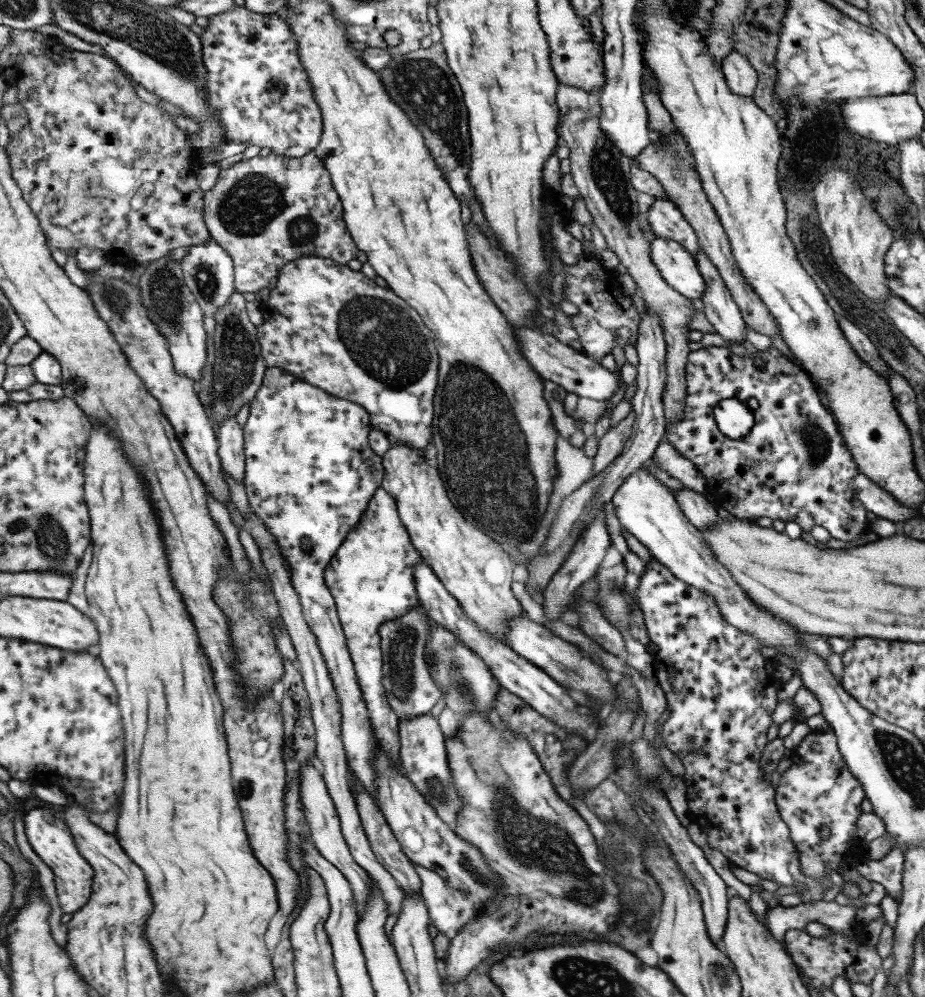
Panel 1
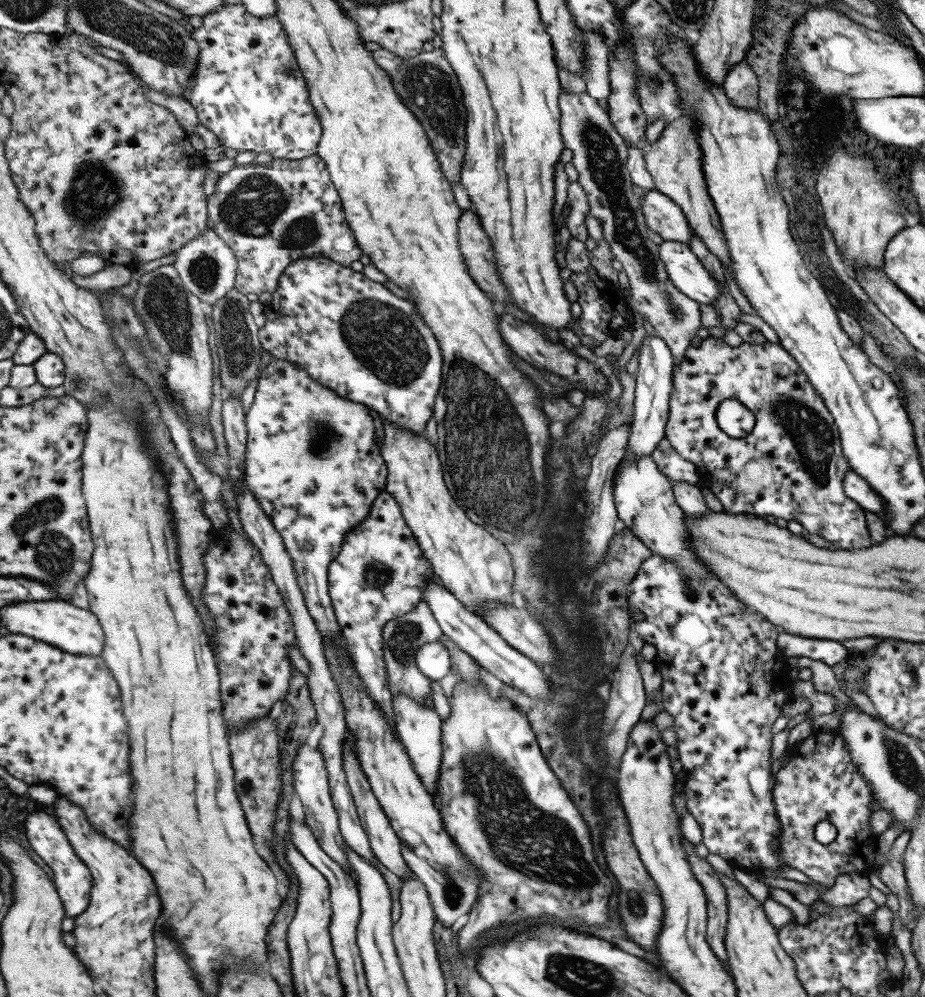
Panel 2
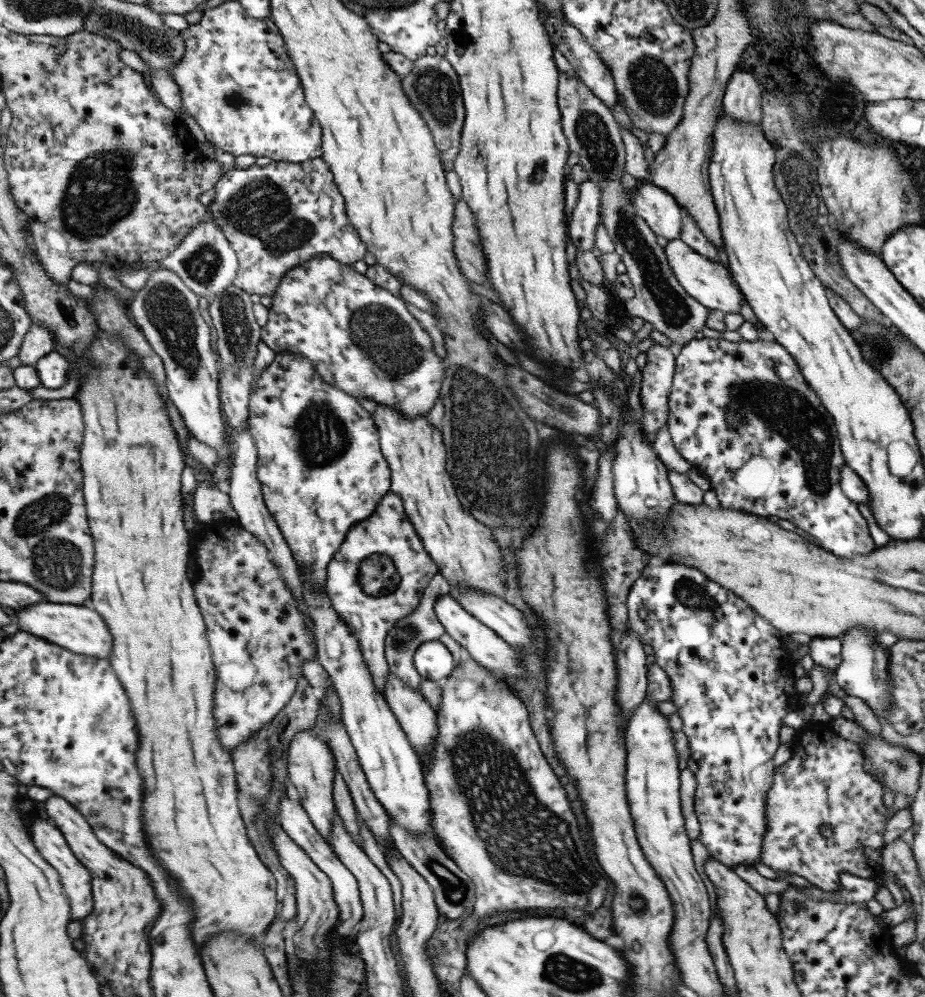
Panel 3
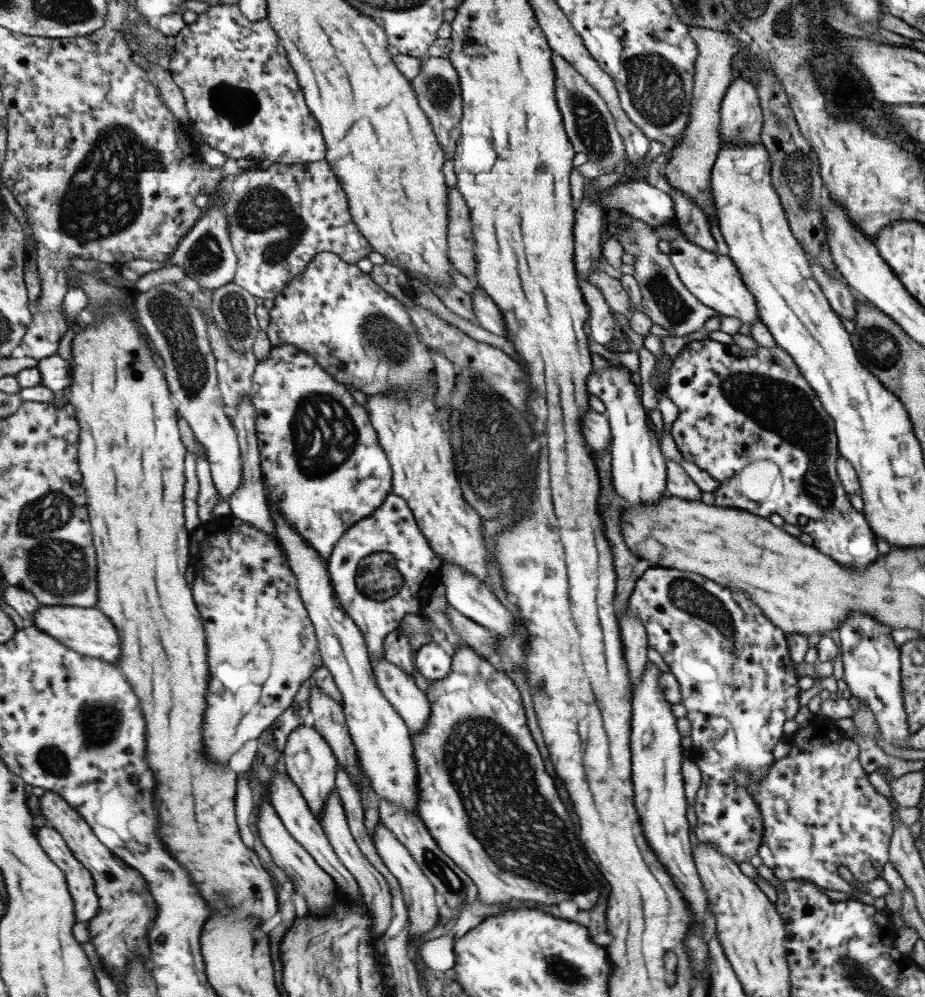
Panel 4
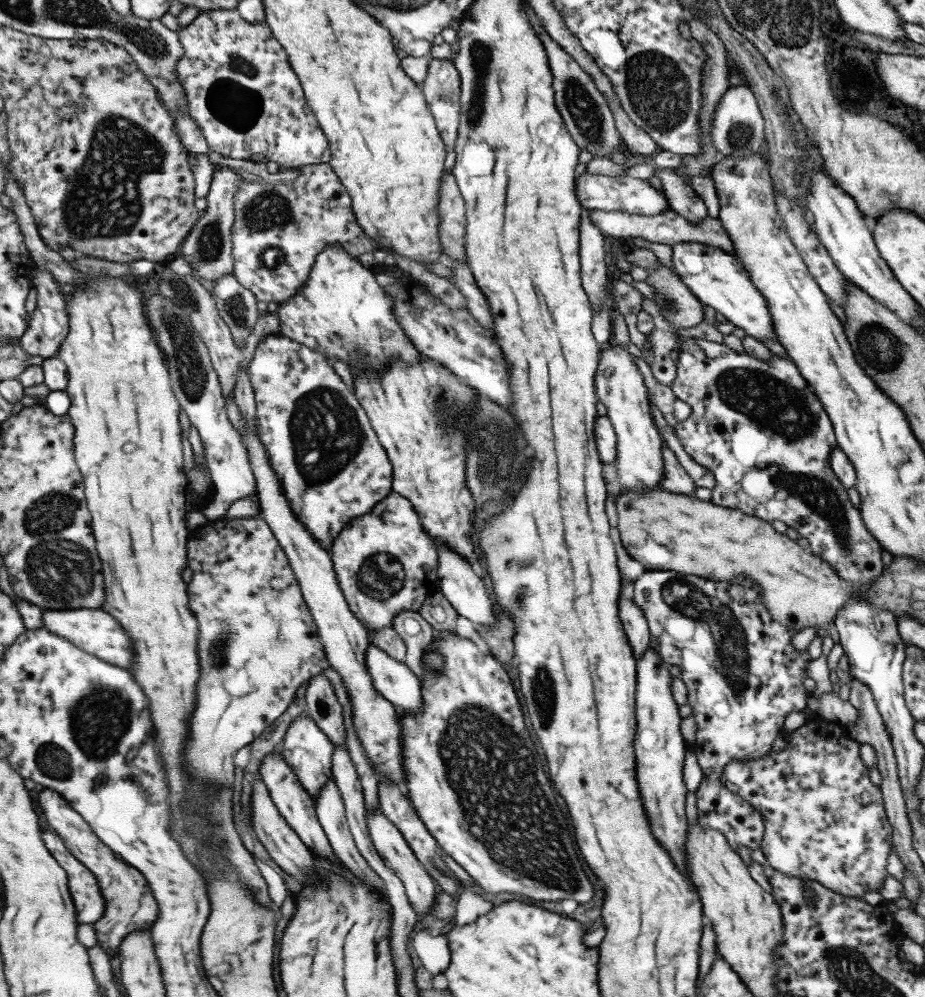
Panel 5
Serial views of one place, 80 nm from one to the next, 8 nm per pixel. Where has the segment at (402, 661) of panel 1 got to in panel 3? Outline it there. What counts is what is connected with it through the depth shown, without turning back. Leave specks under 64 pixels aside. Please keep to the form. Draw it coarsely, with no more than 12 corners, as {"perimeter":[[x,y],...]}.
{"perimeter":[[439,573],[411,613],[384,638],[388,670],[419,691],[423,679],[412,656],[444,628],[433,605],[450,584]]}

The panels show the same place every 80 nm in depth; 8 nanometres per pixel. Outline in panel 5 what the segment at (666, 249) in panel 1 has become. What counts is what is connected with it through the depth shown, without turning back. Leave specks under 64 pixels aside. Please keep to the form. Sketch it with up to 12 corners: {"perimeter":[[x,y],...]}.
{"perimeter":[[670,245],[679,281],[745,335],[773,339],[765,299],[737,258]]}

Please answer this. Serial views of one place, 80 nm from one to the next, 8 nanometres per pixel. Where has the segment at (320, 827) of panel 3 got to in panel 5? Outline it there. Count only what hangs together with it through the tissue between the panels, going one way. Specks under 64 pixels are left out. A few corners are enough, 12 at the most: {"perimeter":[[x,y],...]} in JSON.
{"perimeter":[[307,716],[288,727],[281,754],[307,795],[331,779],[329,738]]}

